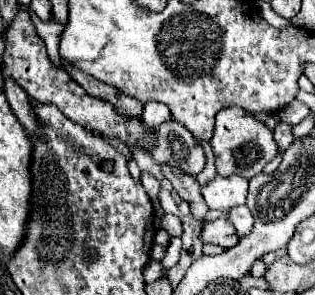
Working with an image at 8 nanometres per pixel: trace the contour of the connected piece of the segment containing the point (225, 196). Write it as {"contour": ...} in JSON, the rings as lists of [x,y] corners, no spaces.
{"contour":[[[215,176],[215,180],[203,188],[203,198],[211,210],[227,214],[231,208],[243,206],[247,202],[247,186],[249,182],[241,176],[233,178]]]}

